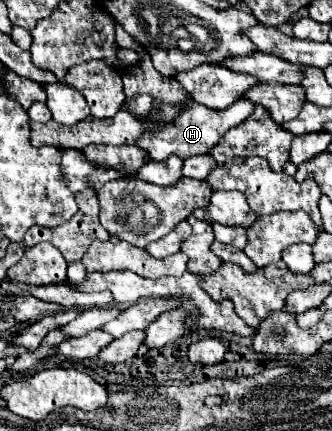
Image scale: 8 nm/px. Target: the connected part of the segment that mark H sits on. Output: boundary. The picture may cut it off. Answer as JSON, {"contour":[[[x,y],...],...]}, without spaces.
{"contour":[[[242,99],[224,111],[206,109],[204,105],[200,105],[196,101],[190,101],[186,107],[188,109],[184,113],[180,113],[180,117],[176,117],[176,121],[172,125],[164,125],[162,129],[154,129],[152,133],[138,139],[136,145],[146,149],[154,161],[166,161],[170,155],[178,155],[182,159],[188,159],[194,155],[206,155],[212,151],[212,145],[216,145],[216,141],[220,141],[220,137],[224,137],[224,133],[228,129],[240,125],[242,121],[246,121],[250,117],[254,103],[248,99]]]}

